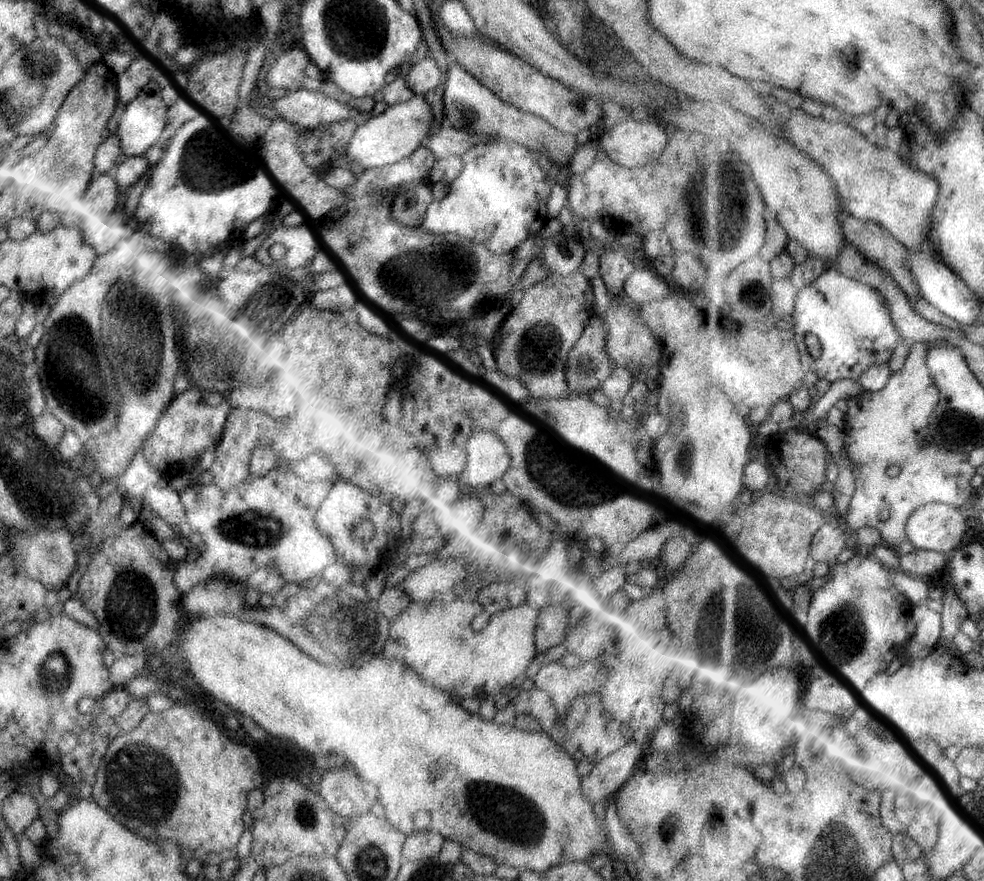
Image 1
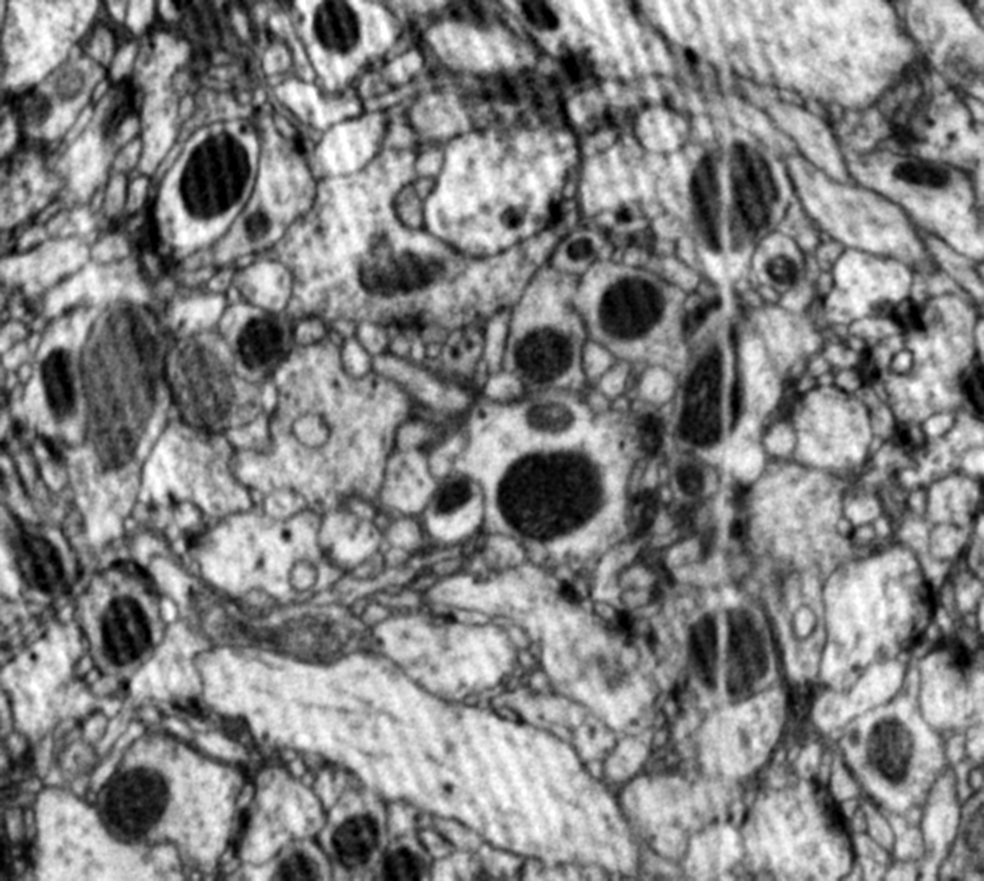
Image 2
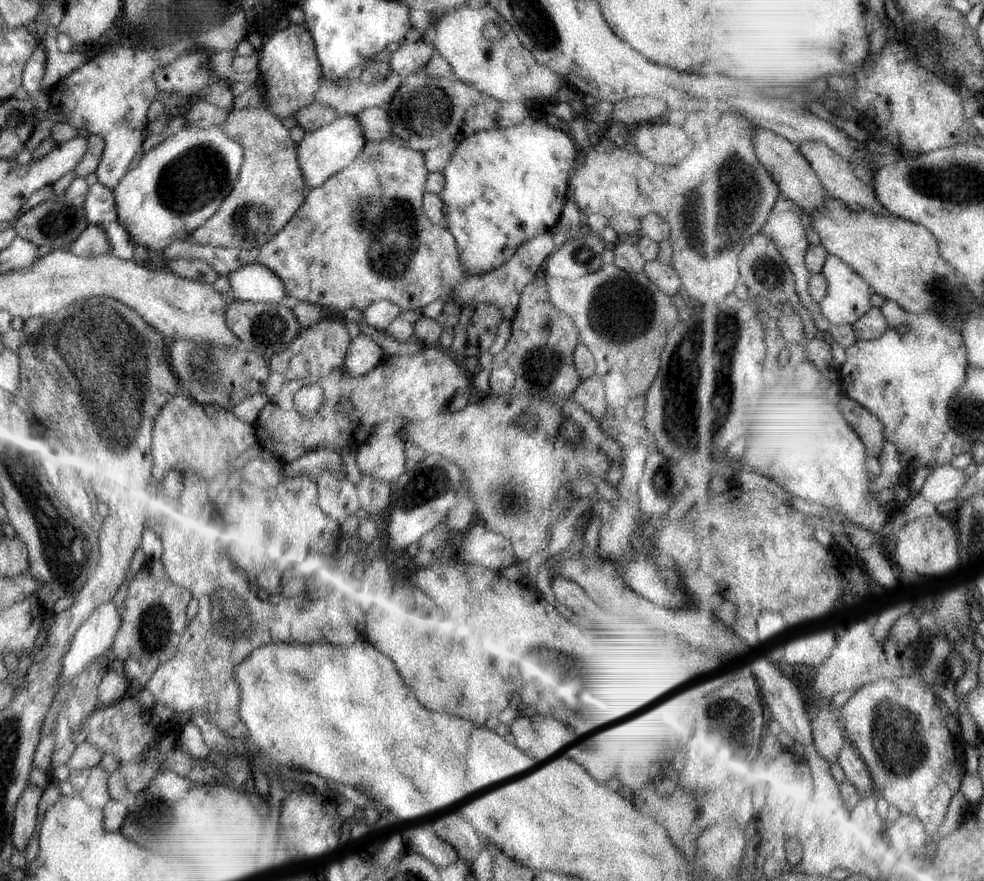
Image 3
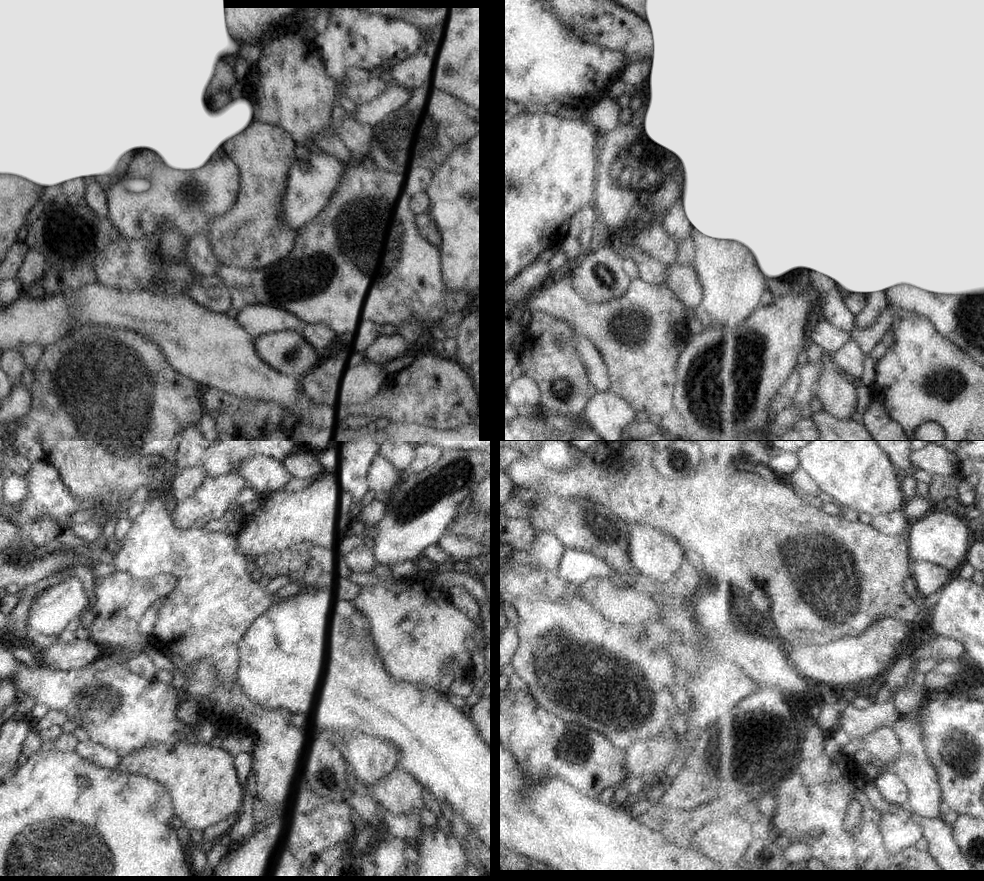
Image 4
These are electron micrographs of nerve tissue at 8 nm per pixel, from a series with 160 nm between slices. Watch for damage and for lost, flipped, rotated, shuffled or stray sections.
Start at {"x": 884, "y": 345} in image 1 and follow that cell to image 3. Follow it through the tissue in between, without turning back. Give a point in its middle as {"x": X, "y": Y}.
{"x": 849, "y": 295}

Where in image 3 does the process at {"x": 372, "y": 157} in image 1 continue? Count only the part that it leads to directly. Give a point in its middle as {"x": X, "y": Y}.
{"x": 324, "y": 151}

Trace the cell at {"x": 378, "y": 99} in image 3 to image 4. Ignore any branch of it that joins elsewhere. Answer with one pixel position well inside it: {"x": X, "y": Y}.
{"x": 369, "y": 113}

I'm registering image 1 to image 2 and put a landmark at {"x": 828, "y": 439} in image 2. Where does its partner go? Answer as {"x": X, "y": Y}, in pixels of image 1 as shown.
{"x": 799, "y": 474}

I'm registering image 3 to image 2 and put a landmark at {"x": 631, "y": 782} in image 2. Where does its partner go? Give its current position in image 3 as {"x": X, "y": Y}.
{"x": 634, "y": 788}

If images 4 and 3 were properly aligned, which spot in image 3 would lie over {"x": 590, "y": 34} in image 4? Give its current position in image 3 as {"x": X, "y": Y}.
{"x": 571, "y": 58}

